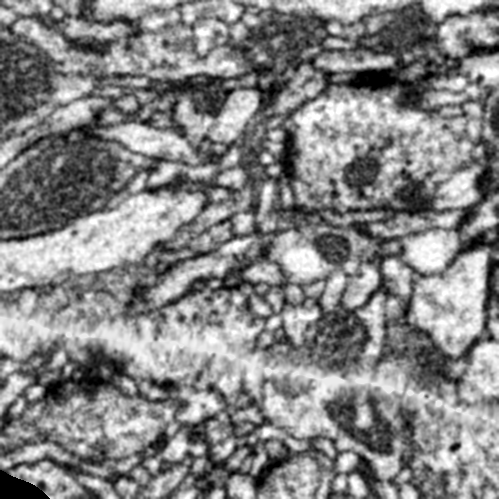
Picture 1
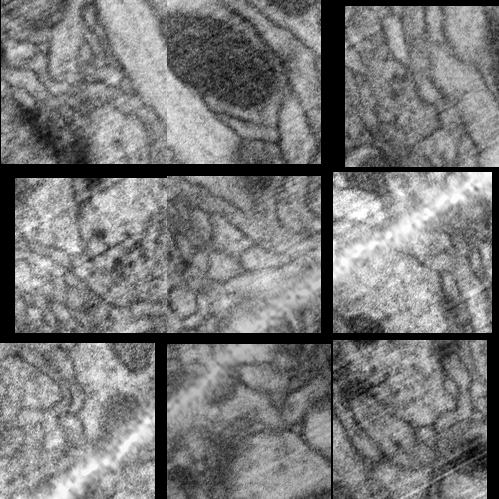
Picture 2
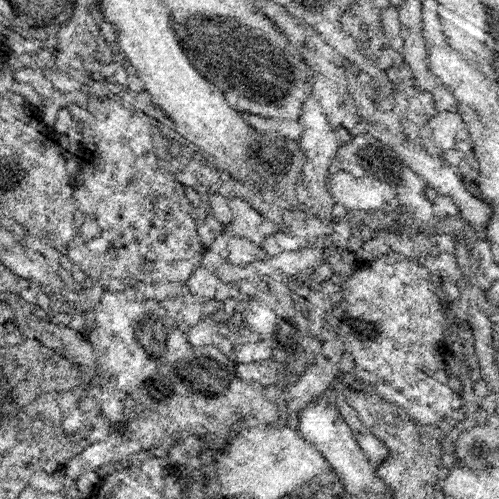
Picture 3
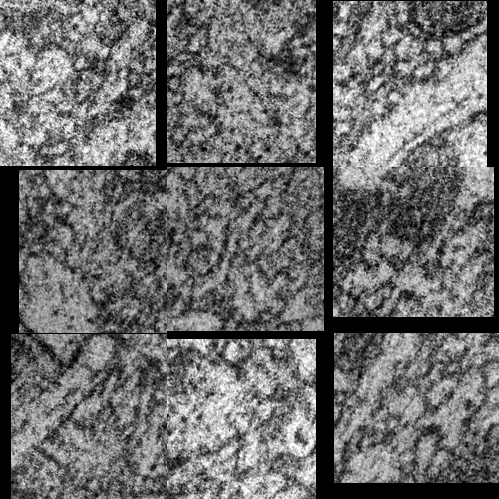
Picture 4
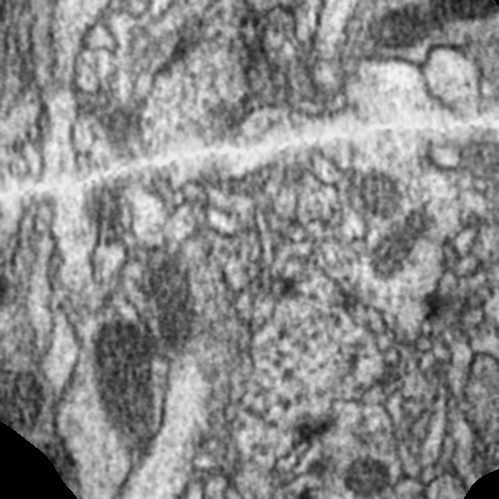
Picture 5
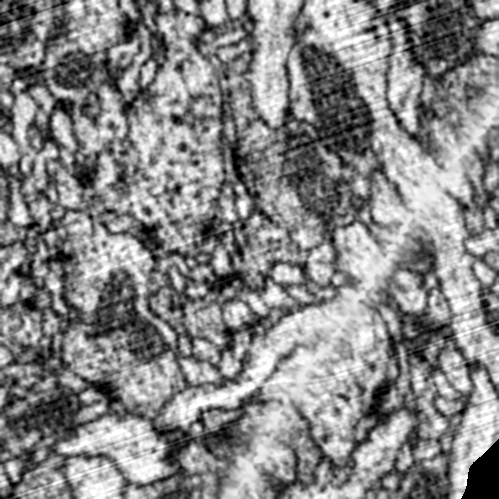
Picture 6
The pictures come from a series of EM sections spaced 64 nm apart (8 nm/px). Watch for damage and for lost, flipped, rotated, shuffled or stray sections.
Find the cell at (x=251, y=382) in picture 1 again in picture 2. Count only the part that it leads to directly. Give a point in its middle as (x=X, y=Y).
(x=141, y=309)

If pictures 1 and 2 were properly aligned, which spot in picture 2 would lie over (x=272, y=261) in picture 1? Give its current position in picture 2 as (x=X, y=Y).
(x=231, y=300)

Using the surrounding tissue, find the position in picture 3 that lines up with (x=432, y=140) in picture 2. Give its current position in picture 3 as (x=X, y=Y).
(x=428, y=129)

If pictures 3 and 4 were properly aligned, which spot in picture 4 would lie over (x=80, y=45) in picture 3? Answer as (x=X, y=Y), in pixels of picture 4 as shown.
(x=405, y=45)

